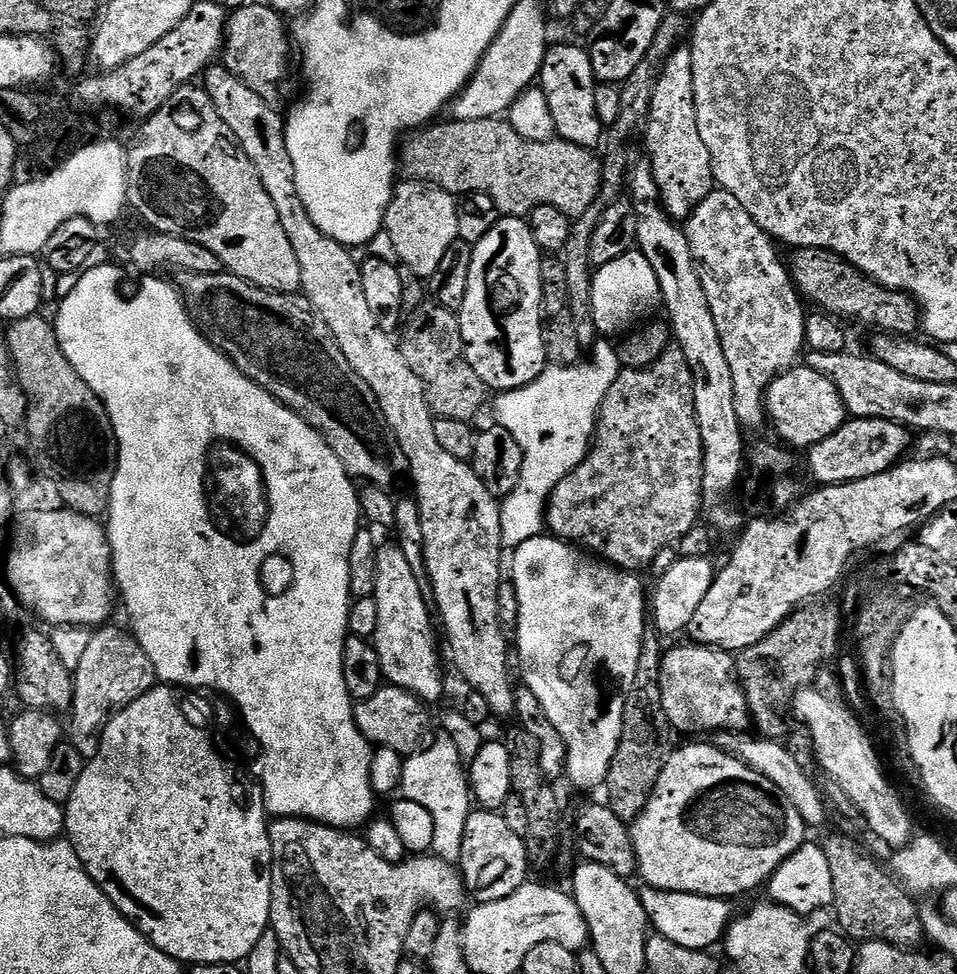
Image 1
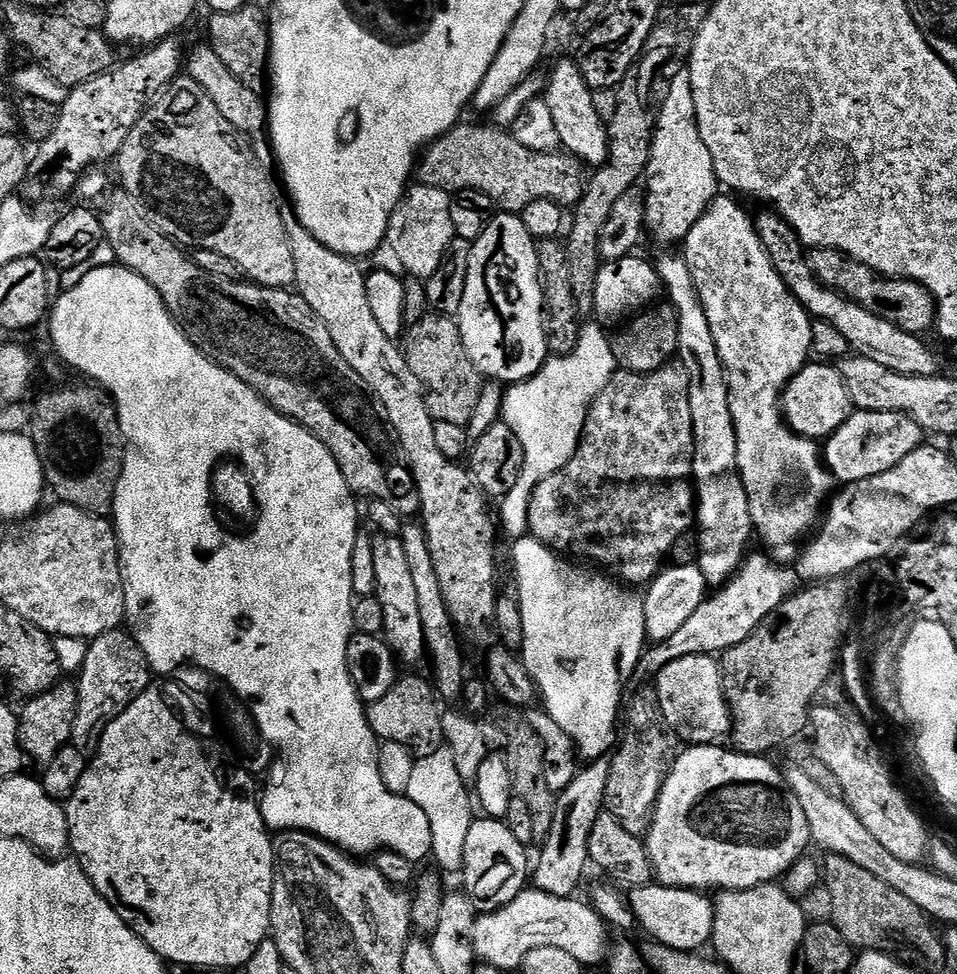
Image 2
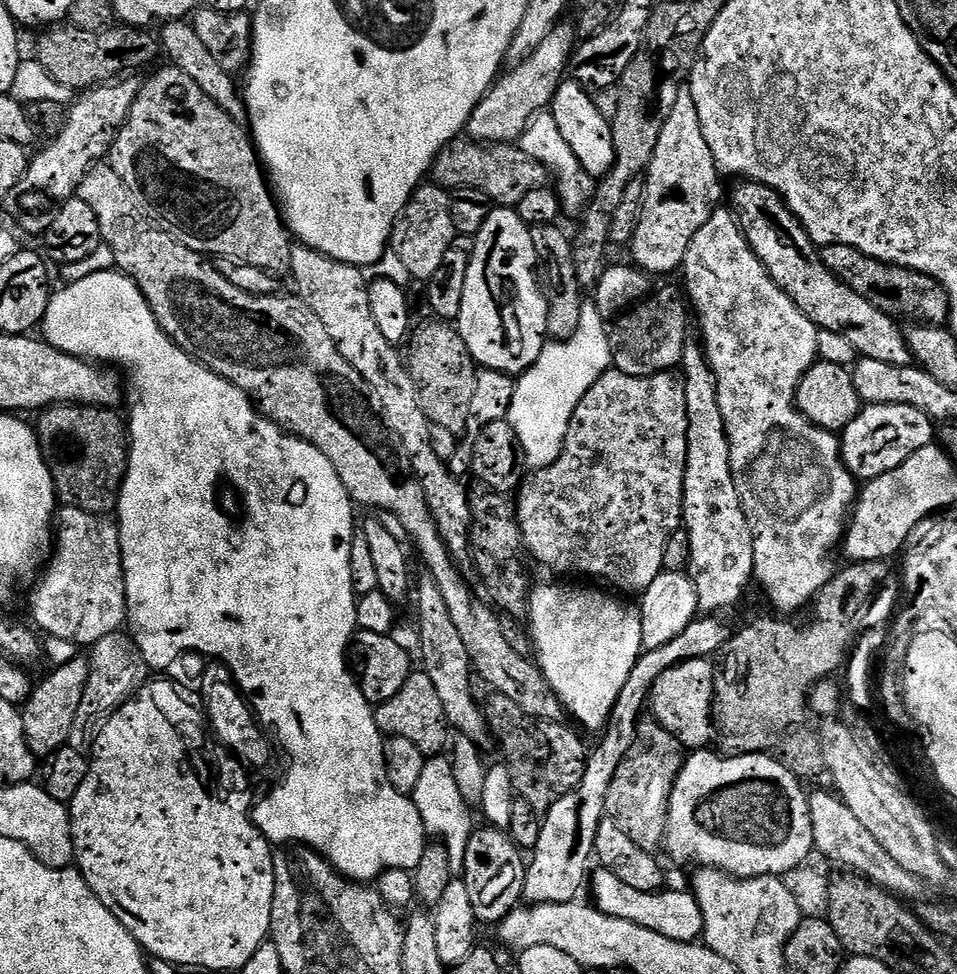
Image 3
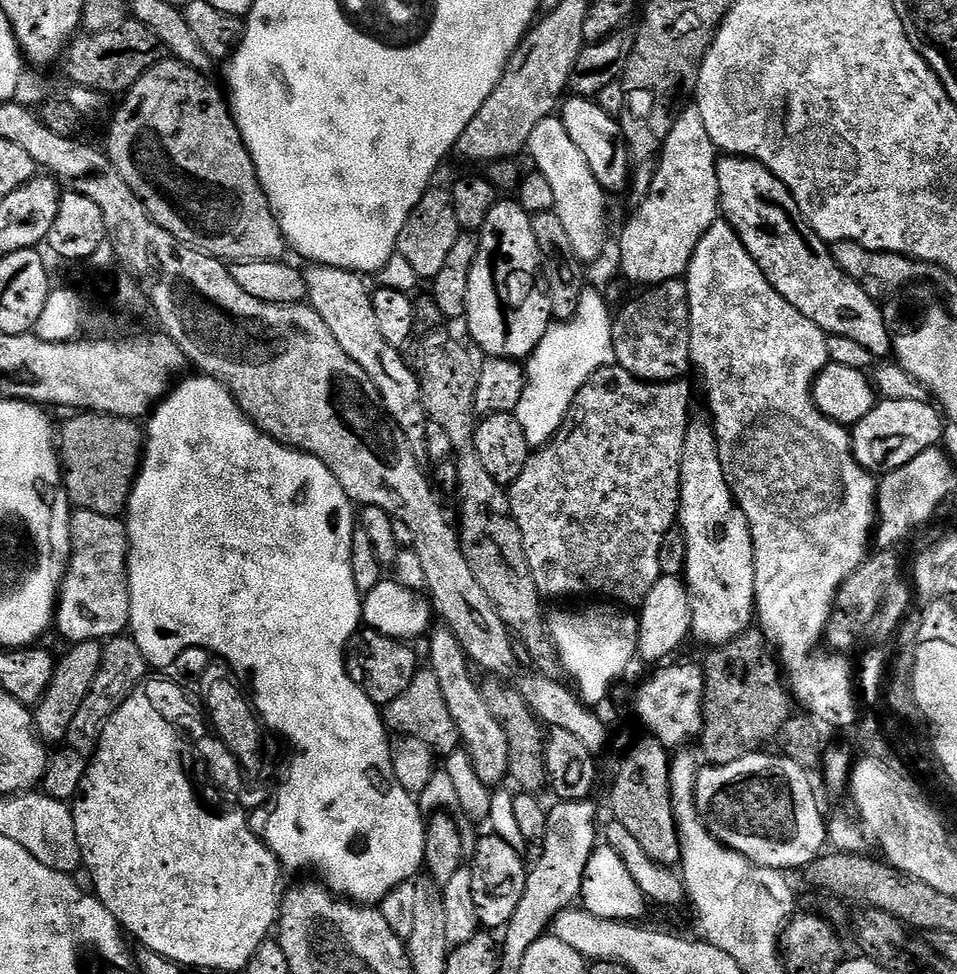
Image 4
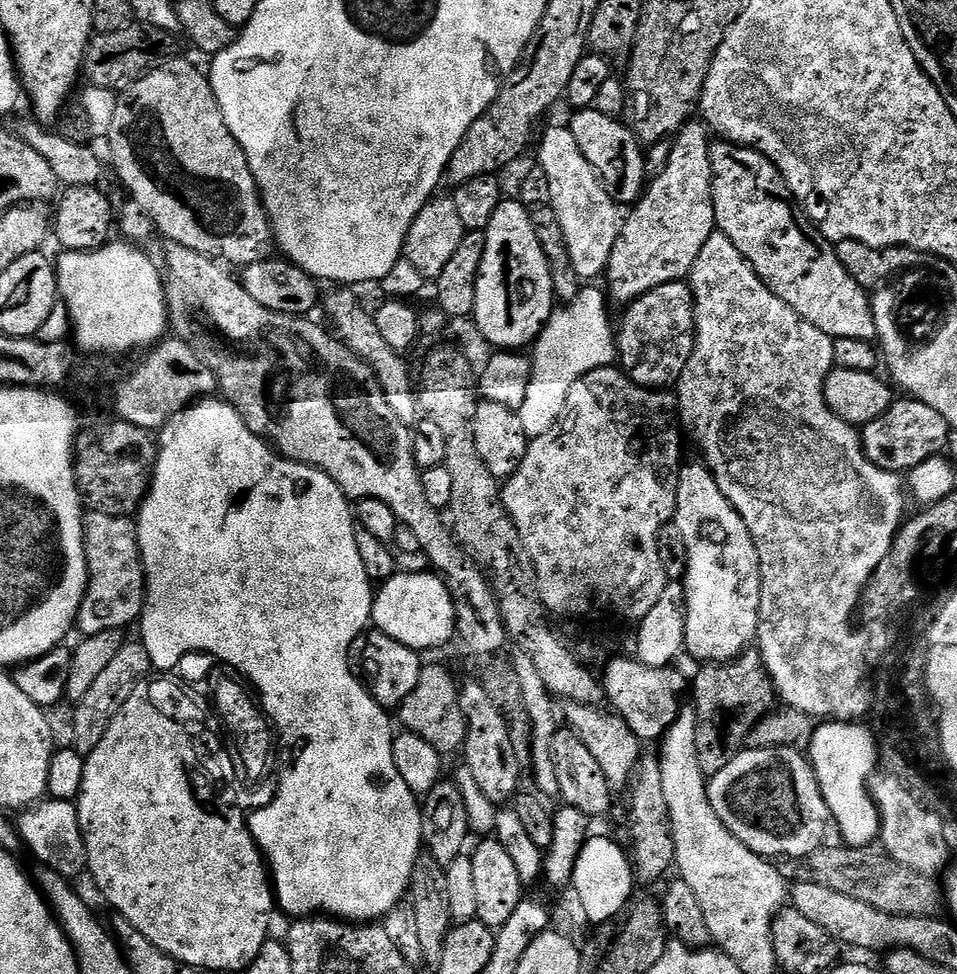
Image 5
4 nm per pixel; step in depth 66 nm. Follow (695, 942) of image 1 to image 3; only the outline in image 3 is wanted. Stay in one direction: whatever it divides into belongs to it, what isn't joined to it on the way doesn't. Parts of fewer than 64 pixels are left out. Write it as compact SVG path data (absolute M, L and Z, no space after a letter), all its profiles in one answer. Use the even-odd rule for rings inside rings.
M597 867L590 876L590 892L592 888L591 899L595 907L601 912L614 918L622 918L626 922L634 922L638 926L646 926L646 930L654 930L658 934L666 934L666 938L674 938L674 942L686 942L687 944L699 941L704 935L704 919L702 910L693 907L692 911L692 928L684 928L684 915L690 908L690 896L687 891L668 892L661 890L658 892L643 892L634 890L634 886L626 886L622 878L612 874L610 870Z

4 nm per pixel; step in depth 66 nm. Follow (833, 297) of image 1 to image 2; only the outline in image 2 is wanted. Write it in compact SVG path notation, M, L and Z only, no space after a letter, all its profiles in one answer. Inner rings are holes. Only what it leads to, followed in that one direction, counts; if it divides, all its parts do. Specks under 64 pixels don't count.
M813 248L807 253L808 265L812 273L827 288L853 300L858 306L870 310L870 314L878 314L878 318L886 318L898 330L906 330L912 336L923 337L924 332L932 332L936 322L936 299L918 282L901 280L895 276L883 276L870 266L850 258L844 252L833 248Z

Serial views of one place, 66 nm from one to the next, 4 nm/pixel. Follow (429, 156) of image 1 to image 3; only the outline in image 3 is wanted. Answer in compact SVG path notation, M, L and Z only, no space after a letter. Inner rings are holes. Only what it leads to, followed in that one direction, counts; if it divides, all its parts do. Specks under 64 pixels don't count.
M471 138L451 140L436 156L431 179L445 190L477 188L482 190L496 206L518 206L526 194L549 183L550 173L543 164L530 158L516 144L481 144Z

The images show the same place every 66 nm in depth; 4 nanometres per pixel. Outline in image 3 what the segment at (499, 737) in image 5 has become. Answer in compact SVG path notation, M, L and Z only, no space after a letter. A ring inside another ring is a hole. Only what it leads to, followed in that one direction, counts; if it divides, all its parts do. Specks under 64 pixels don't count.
M421 575L421 580L414 584L414 600L416 596L416 632L420 635L420 656L418 652L418 664L423 672L434 682L438 689L438 699L442 702L442 710L446 710L446 718L449 725L459 735L470 738L475 744L487 745L490 740L490 729L488 719L484 716L484 709L481 701L476 701L476 696L472 693L472 680L474 681L474 669L470 662L470 654L466 654L466 645L462 643L462 637L454 627L454 622L450 618L450 610L446 607L446 602L442 599L442 592L438 590L438 584L430 575Z

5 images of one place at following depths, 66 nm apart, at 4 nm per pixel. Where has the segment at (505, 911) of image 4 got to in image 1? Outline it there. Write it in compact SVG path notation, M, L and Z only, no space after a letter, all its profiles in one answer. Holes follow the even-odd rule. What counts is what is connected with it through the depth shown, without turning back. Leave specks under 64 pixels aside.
M473 810L466 818L466 834L462 834L458 871L464 877L467 895L473 896L476 904L498 902L498 898L514 894L530 880L524 837L506 826L506 818L499 811Z

